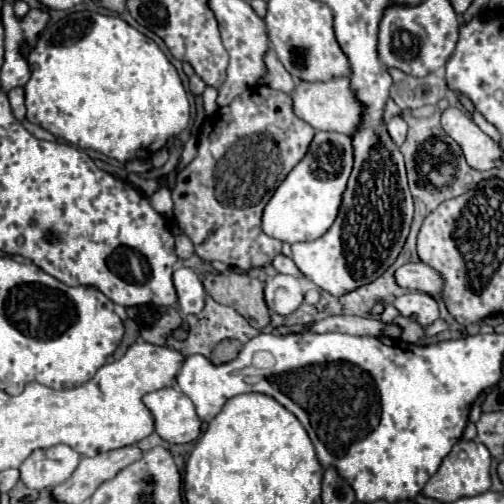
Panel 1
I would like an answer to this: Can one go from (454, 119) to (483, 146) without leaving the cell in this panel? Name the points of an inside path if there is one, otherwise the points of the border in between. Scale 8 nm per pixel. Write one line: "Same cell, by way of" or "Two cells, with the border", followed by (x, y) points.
Same cell, by way of (465, 132)

